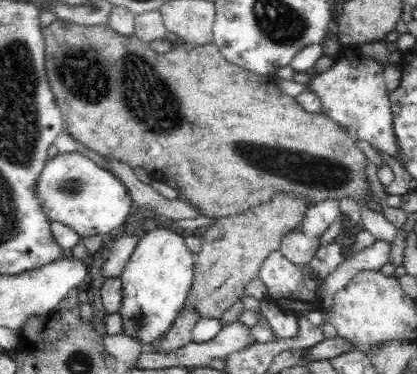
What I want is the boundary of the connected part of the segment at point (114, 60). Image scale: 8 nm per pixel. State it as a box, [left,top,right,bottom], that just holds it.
[43,19,379,219]

